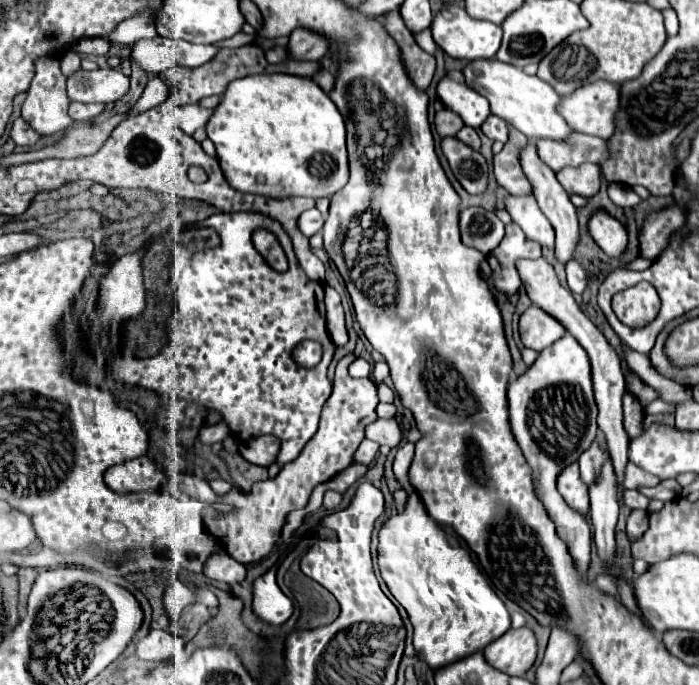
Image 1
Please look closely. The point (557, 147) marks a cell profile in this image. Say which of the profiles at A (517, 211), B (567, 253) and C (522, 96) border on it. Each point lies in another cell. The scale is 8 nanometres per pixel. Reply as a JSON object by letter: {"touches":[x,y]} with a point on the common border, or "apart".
{"A":"apart","B":{"touches":[542,160]},"C":{"touches":[555,140]}}

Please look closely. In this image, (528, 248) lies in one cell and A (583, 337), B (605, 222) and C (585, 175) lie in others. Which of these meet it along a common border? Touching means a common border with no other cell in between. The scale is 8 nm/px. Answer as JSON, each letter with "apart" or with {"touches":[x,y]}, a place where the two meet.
{"A":{"touches":[518,271]},"B":"apart","C":"apart"}

